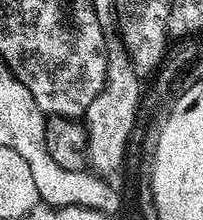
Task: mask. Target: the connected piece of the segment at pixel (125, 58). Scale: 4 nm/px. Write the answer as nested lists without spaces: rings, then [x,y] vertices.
[[[113,40],[108,43],[107,72],[105,73],[105,84],[99,96],[91,100],[87,112],[83,116],[85,128],[85,161],[90,171],[101,176],[113,176],[122,169],[125,153],[127,152],[128,137],[131,130],[139,122],[137,113],[141,110],[143,103],[143,85],[141,86],[139,75],[133,69],[129,60],[129,54],[120,41]]]

